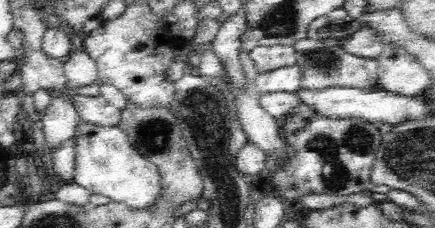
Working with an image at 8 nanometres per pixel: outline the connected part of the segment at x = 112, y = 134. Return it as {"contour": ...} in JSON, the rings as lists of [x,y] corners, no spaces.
{"contour":[[[80,119],[75,128],[76,144],[74,144],[74,176],[73,182],[87,188],[91,194],[104,194],[112,202],[119,202],[134,209],[151,205],[158,198],[161,181],[157,166],[136,148],[126,131],[120,127],[102,126]]]}

